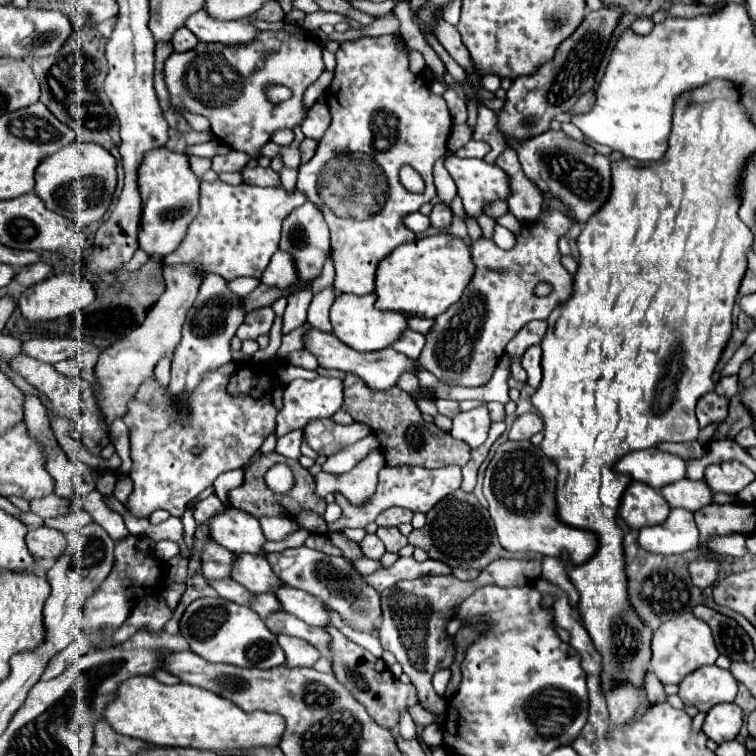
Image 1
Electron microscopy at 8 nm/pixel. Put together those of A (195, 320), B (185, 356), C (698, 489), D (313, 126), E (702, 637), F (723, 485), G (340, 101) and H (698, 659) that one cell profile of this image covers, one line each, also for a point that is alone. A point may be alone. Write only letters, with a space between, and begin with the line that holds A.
A B
C
D
E H
F
G

